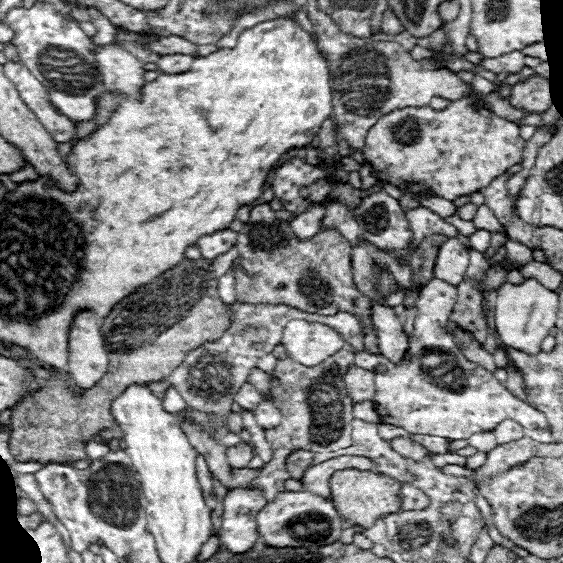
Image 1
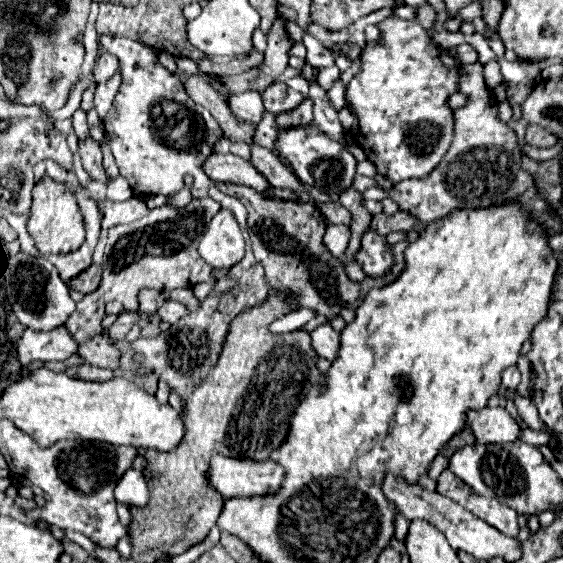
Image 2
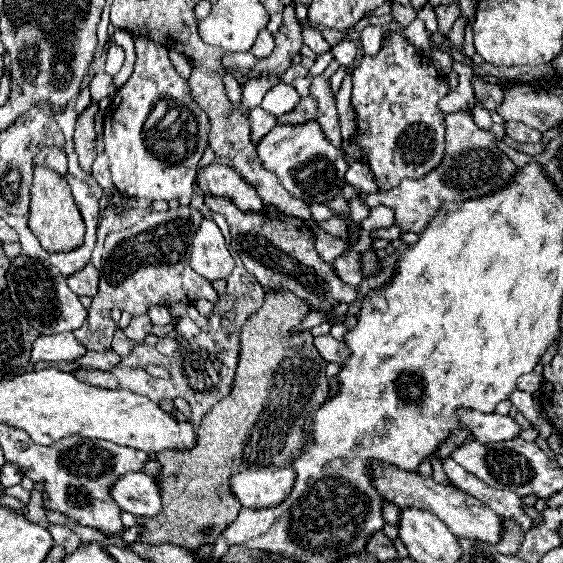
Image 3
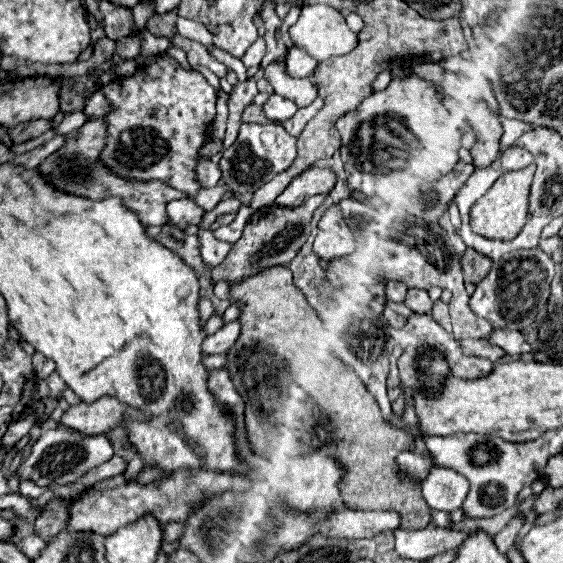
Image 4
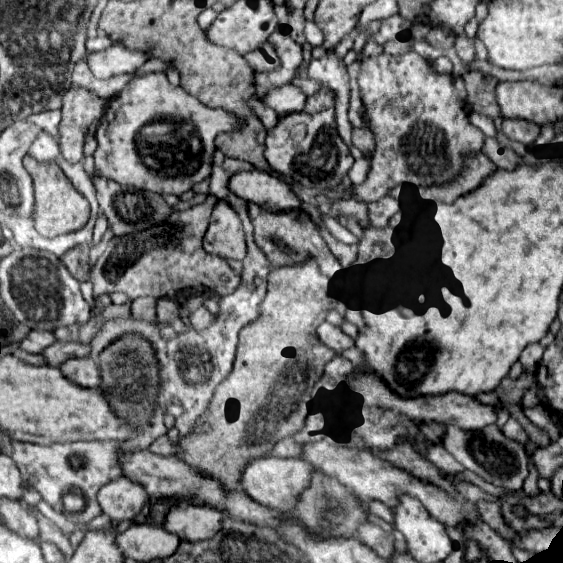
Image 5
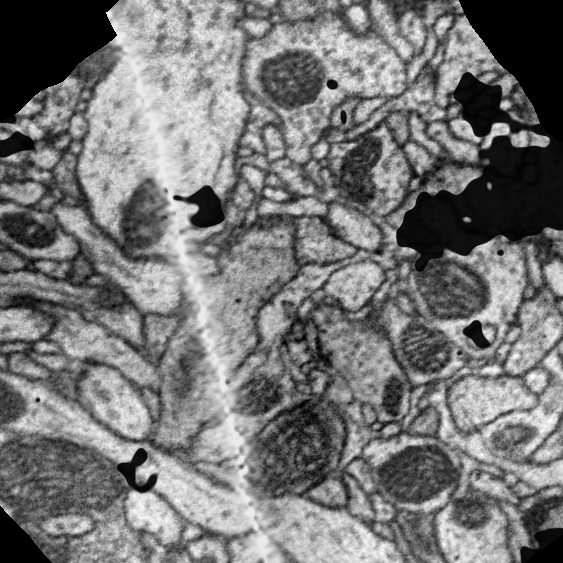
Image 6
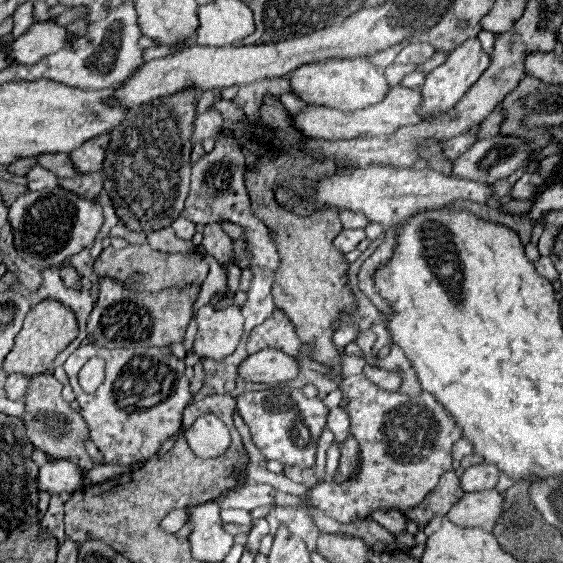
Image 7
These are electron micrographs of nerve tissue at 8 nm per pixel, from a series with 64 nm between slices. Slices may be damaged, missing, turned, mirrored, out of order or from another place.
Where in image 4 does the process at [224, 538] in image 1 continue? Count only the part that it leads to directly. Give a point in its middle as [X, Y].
[513, 343]

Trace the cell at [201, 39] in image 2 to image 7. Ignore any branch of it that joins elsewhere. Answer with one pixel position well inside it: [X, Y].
[209, 541]

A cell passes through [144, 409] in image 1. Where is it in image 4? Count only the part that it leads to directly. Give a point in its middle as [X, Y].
[518, 401]

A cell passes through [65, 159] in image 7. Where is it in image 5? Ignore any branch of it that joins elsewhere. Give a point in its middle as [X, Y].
[58, 353]

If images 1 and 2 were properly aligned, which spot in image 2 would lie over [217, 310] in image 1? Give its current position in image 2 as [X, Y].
[253, 335]

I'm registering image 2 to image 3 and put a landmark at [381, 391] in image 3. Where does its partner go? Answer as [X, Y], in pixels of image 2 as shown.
[378, 388]

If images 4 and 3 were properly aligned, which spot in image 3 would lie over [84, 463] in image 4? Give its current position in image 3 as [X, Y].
[479, 466]

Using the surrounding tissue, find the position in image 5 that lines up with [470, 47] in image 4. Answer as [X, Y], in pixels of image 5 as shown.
[96, 26]

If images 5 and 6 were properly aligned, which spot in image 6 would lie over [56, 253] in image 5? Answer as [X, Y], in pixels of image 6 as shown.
[437, 436]

